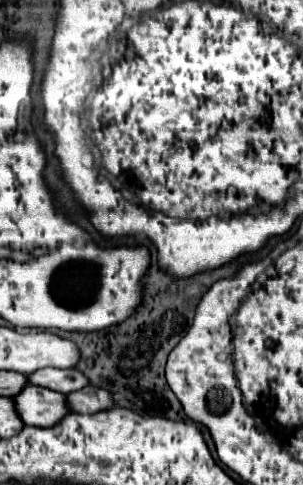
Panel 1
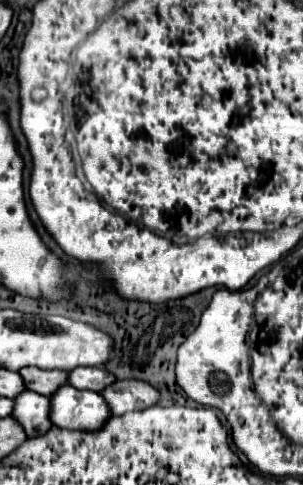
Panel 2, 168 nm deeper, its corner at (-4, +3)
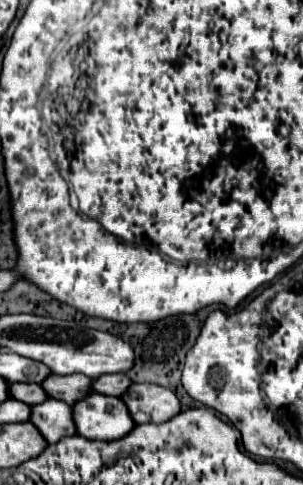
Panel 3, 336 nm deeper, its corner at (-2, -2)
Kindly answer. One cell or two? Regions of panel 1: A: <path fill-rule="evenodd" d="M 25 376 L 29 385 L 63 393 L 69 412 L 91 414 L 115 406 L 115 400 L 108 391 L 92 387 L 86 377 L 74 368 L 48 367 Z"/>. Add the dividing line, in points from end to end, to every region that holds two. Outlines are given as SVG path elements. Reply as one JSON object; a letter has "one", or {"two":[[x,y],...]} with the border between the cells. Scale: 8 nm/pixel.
{"A":{"two":[[89,384],[68,392],[66,395]]}}

